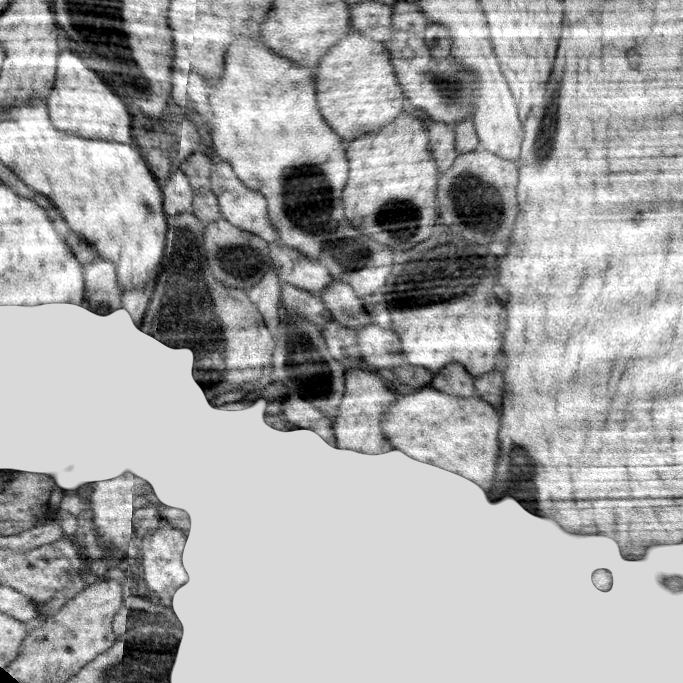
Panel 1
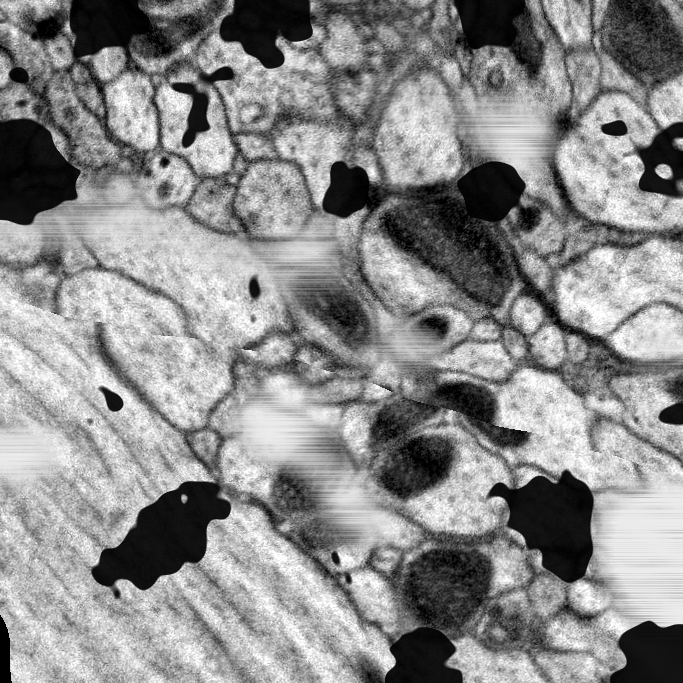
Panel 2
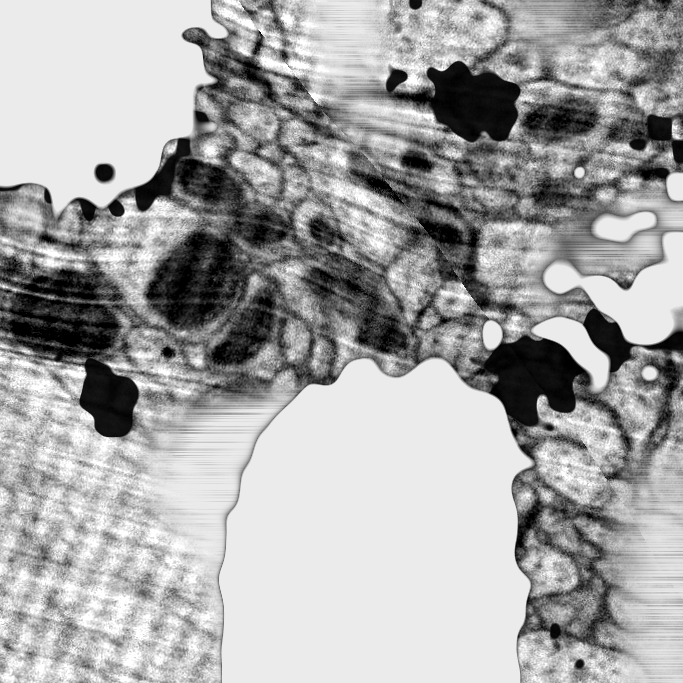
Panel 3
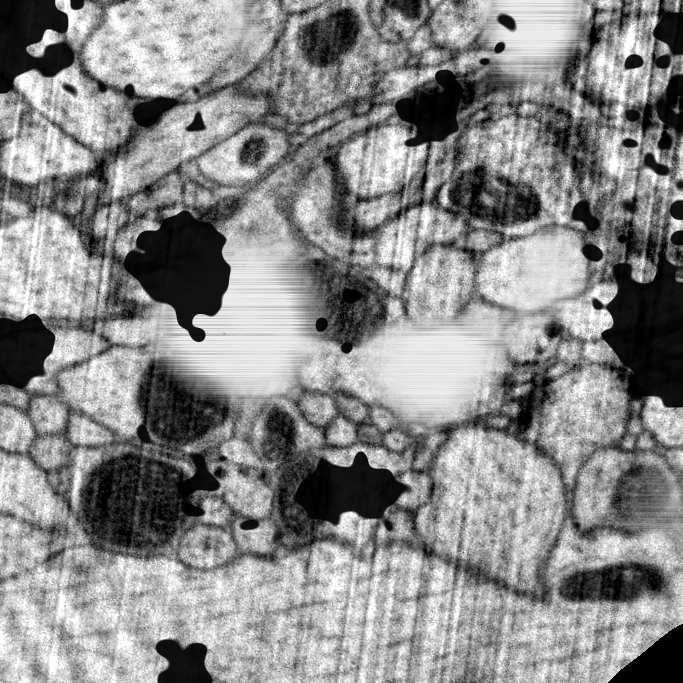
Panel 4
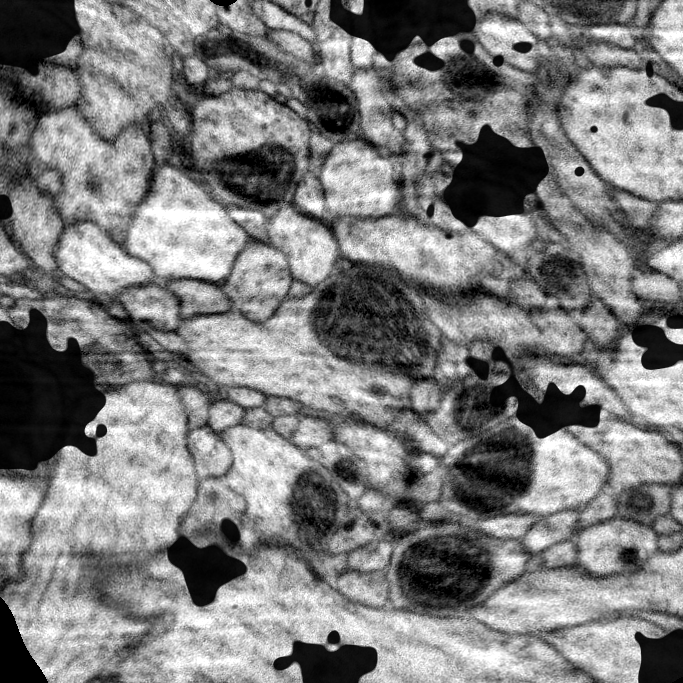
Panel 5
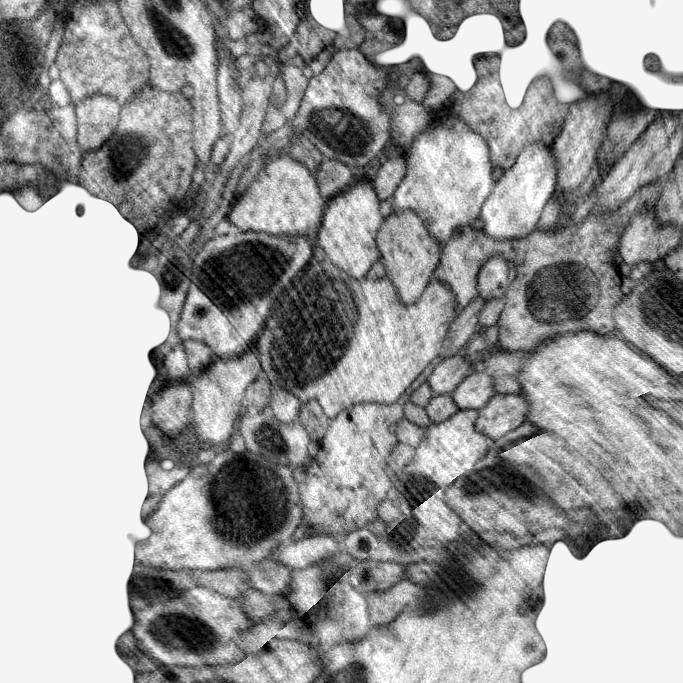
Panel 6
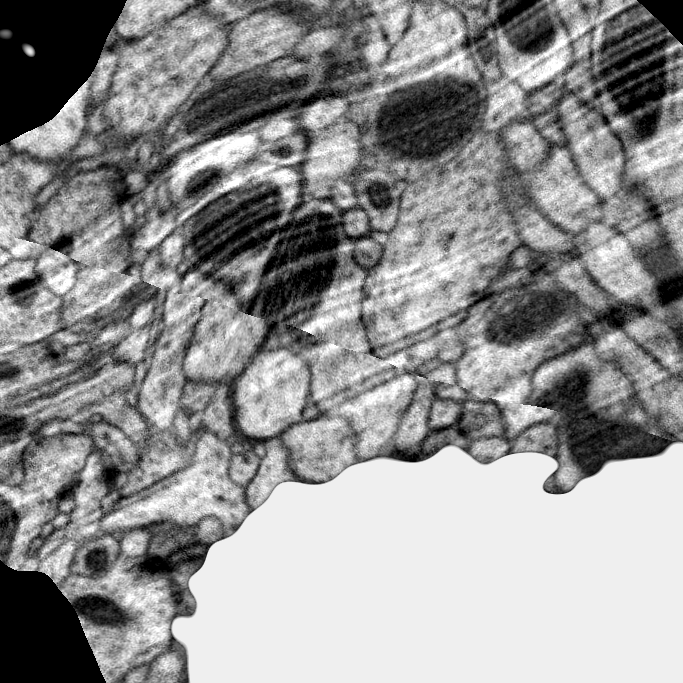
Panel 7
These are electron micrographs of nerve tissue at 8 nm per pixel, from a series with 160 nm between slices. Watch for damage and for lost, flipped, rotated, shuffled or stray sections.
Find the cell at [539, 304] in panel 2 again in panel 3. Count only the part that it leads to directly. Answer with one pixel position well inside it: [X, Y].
[298, 132]

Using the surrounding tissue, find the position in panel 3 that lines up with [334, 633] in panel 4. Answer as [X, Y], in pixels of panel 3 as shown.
[125, 541]

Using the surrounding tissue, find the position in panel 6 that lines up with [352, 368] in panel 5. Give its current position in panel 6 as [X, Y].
[345, 359]

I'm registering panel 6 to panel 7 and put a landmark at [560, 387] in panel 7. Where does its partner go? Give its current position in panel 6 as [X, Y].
[470, 509]

